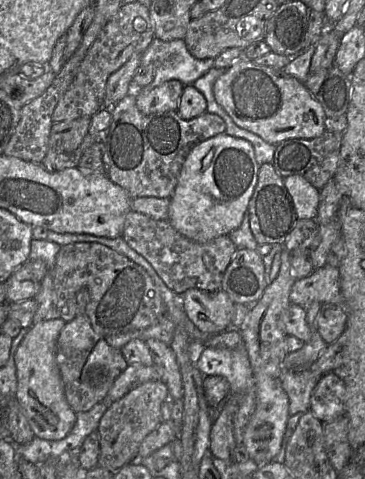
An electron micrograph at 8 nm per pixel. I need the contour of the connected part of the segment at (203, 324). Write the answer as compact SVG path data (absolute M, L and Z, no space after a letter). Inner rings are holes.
M190 289L182 295L182 302L188 319L206 335L222 333L231 325L235 304L222 290Z

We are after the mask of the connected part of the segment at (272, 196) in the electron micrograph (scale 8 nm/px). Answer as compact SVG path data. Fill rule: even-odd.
M272 163L260 165L258 181L250 199L247 213L251 232L259 245L284 245L298 221L292 198L284 184L283 177Z

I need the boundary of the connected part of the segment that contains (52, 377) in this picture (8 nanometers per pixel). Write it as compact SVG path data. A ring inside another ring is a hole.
M58 318L33 324L19 344L14 356L17 388L14 398L22 407L34 437L45 440L61 440L72 430L76 413L67 403L64 386L56 362L56 344L65 325Z

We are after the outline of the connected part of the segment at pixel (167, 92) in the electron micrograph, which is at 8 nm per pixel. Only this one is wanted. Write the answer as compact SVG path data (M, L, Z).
M178 80L167 81L148 93L136 96L136 104L144 115L177 111L185 85Z

